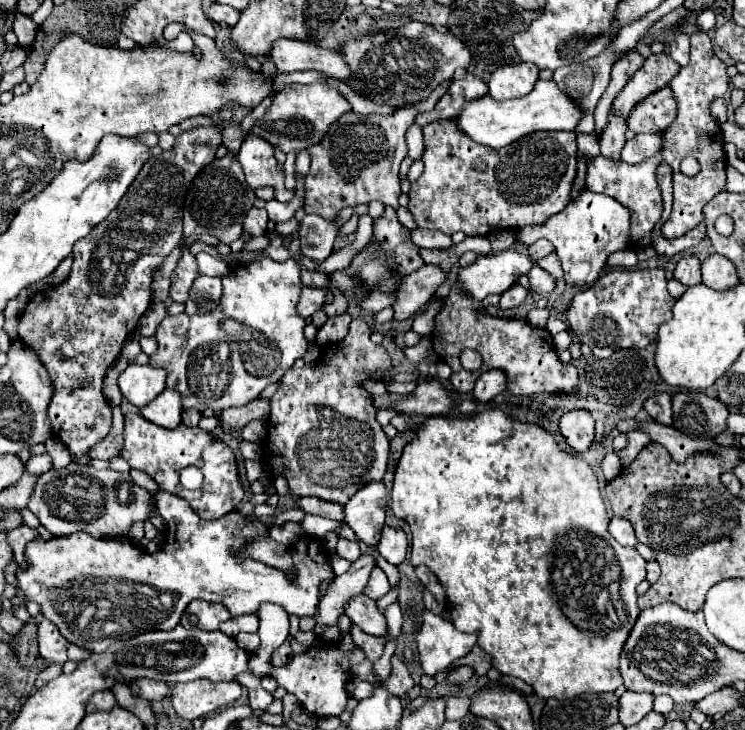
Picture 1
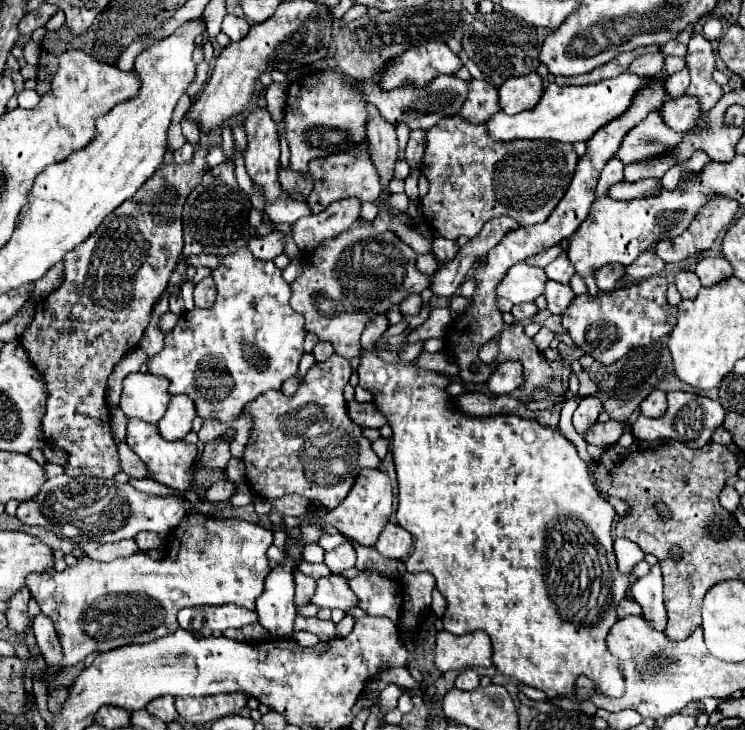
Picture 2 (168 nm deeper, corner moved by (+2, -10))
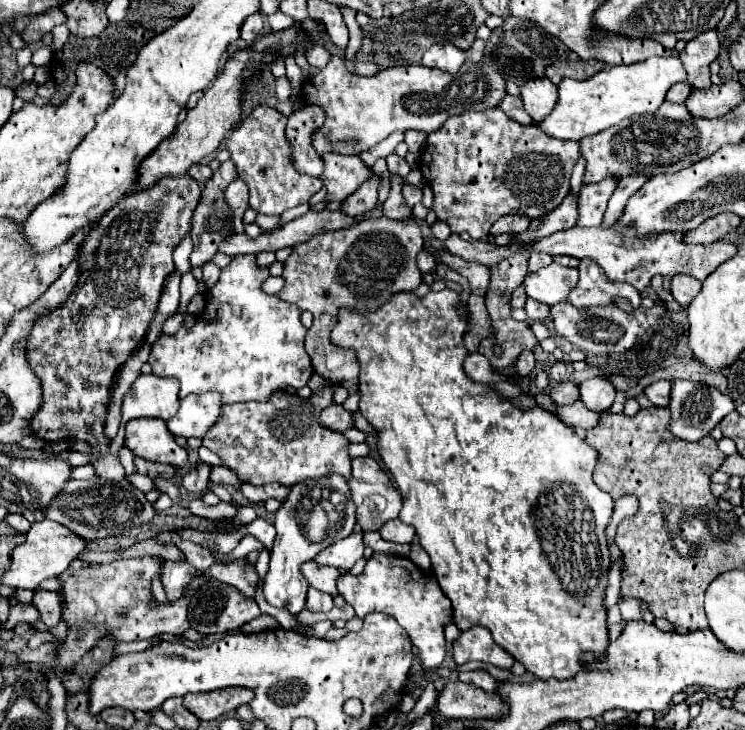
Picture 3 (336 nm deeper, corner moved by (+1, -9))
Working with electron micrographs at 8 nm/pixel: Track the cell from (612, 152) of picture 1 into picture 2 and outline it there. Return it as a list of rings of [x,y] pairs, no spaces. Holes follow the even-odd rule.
[[[612,158],[608,162],[608,166],[604,166],[602,176],[598,180],[598,186],[596,186],[596,198],[608,196],[610,186],[616,184],[616,182],[622,182],[622,170],[624,170],[624,164],[618,158]]]

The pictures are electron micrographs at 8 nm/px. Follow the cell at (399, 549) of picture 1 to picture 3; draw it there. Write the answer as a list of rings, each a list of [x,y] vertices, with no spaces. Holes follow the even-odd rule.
[[[399,519],[387,521],[379,533],[385,541],[391,541],[391,543],[411,543],[415,537],[415,529],[411,525],[401,523]]]

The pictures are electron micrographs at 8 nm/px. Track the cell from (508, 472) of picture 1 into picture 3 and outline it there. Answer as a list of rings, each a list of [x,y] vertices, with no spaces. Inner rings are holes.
[[[443,289],[439,293],[427,293],[423,299],[415,297],[413,293],[399,293],[393,297],[393,301],[385,303],[377,313],[359,315],[349,309],[341,309],[339,321],[331,333],[331,339],[339,347],[351,347],[357,351],[361,373],[359,373],[359,411],[361,415],[379,431],[379,455],[385,461],[387,469],[397,481],[399,493],[403,497],[403,509],[399,513],[399,519],[407,525],[413,525],[421,547],[431,557],[431,573],[439,581],[443,593],[451,599],[453,605],[453,623],[459,629],[470,629],[473,625],[487,627],[493,635],[493,641],[505,649],[513,659],[525,665],[529,673],[533,673],[539,679],[569,679],[575,677],[583,667],[585,661],[581,659],[585,651],[591,651],[593,657],[599,661],[605,657],[607,645],[609,645],[609,629],[607,629],[607,609],[603,605],[605,589],[607,589],[607,575],[611,569],[611,555],[609,555],[609,543],[605,537],[605,527],[613,513],[613,499],[611,495],[603,493],[591,479],[593,467],[597,463],[597,451],[589,447],[583,439],[577,437],[577,433],[571,427],[565,427],[561,421],[555,419],[555,415],[533,409],[533,411],[521,411],[515,405],[511,405],[507,399],[497,395],[487,385],[471,381],[463,373],[463,359],[467,355],[467,349],[463,345],[463,333],[467,331],[467,311],[455,309],[459,301],[459,293],[451,289]]]

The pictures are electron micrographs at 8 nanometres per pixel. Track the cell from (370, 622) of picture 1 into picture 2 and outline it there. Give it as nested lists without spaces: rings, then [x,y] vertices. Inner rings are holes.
[[[330,574],[324,578],[316,580],[318,588],[316,594],[312,598],[312,604],[320,606],[320,608],[340,608],[340,610],[348,610],[352,606],[356,606],[356,596],[352,594],[348,580],[340,574]]]

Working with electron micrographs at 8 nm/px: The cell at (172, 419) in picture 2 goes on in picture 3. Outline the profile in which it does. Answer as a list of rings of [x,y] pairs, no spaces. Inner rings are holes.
[[[217,393],[187,395],[181,399],[177,415],[167,421],[167,427],[175,437],[203,437],[205,429],[213,425],[219,413],[221,399],[217,397]]]

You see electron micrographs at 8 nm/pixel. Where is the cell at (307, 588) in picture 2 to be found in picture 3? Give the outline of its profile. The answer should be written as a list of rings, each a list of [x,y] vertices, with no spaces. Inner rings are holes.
[[[309,587],[307,591],[307,605],[309,611],[313,613],[329,613],[333,609],[333,599],[327,593],[321,593],[315,587]]]

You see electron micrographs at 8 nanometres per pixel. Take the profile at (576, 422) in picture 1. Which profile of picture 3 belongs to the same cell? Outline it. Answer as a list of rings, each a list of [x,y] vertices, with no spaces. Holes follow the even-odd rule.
[[[599,375],[581,383],[579,391],[581,391],[583,405],[591,411],[597,411],[597,413],[607,411],[613,405],[613,399],[615,399],[613,385],[605,377],[599,377]]]

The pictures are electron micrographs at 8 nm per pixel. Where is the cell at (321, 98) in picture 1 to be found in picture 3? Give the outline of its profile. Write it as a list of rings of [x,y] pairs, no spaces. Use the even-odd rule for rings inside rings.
[[[333,55],[325,69],[305,79],[301,87],[305,105],[317,105],[325,111],[323,127],[315,129],[311,145],[319,155],[343,153],[359,155],[387,139],[393,131],[437,131],[447,117],[465,109],[483,111],[497,107],[505,97],[505,79],[489,63],[467,63],[467,73],[445,73],[425,69],[423,65],[401,65],[381,69],[371,77],[357,77],[345,69],[343,57]]]

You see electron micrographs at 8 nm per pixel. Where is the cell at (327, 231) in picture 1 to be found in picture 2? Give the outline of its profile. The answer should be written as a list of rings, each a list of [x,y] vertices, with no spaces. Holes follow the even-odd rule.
[[[356,198],[332,202],[324,212],[300,218],[292,224],[292,236],[302,252],[312,252],[324,238],[334,238],[352,228],[360,220],[360,206]]]

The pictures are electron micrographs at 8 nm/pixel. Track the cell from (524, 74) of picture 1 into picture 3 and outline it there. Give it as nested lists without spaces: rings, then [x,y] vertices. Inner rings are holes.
[[[547,77],[531,79],[519,87],[519,97],[525,111],[539,121],[541,117],[547,117],[557,103],[557,85],[553,85]]]

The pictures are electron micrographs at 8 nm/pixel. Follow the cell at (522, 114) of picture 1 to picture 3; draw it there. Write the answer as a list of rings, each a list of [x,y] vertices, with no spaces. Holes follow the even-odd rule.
[[[649,57],[649,61],[637,65],[605,67],[585,81],[563,77],[559,83],[559,99],[553,111],[549,113],[549,117],[533,121],[533,125],[551,137],[581,141],[583,137],[601,133],[627,117],[655,113],[663,103],[667,89],[681,81],[687,81],[687,73],[679,57]]]

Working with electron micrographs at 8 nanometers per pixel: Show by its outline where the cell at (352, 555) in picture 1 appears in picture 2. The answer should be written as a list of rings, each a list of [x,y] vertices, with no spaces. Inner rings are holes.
[[[344,542],[324,554],[324,564],[330,568],[330,572],[340,574],[356,564],[356,550],[350,542]]]

